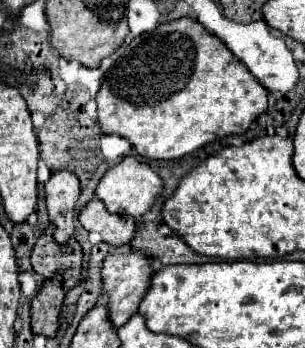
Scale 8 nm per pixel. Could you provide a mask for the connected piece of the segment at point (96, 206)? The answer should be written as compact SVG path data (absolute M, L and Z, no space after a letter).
M94 198L92 202L88 202L82 212L80 212L80 224L88 230L88 232L100 232L102 240L112 244L112 246L122 246L122 244L130 244L130 240L136 234L136 220L128 218L128 216L118 216L118 214L110 214L104 206L104 202L100 202L98 198Z

